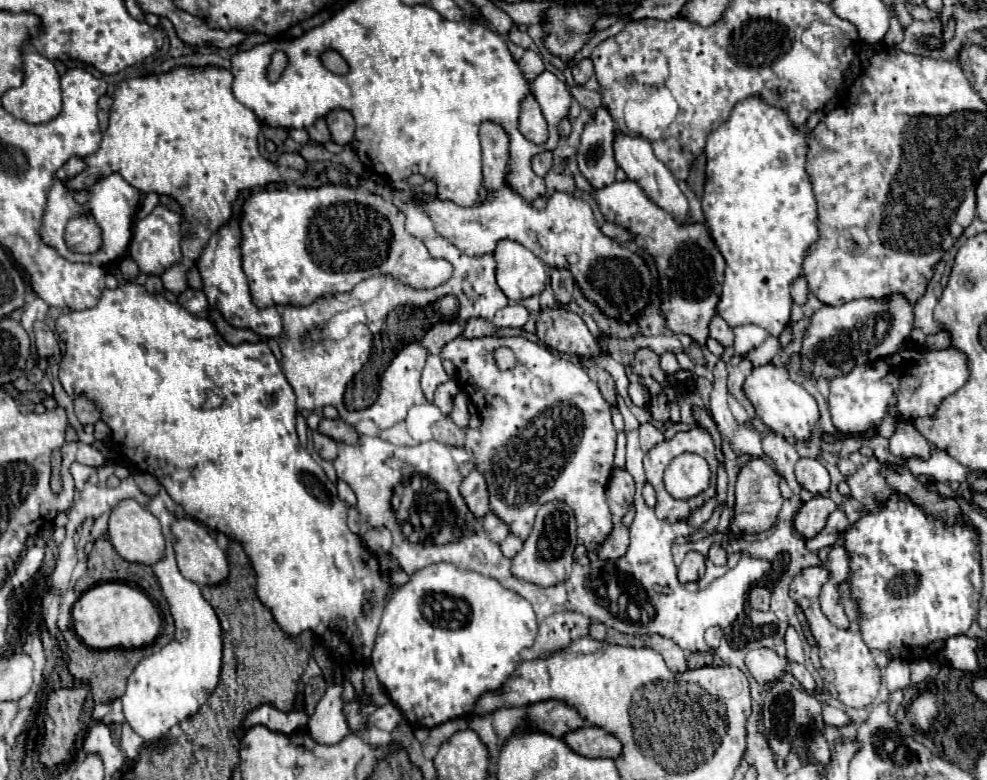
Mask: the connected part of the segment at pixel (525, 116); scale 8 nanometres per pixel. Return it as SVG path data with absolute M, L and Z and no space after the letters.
M531 96L523 100L519 130L527 140L531 140L535 144L543 144L547 140L547 122L545 122L545 118L541 114L539 104Z

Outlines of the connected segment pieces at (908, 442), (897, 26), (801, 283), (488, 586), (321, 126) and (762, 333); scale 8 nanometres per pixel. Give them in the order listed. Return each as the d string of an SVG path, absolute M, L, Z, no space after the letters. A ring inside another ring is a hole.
M897 420L897 432L893 434L891 442L891 454L899 458L921 458L927 460L931 456L929 442L917 432L913 422Z
M892 16L890 21L890 28L883 38L883 43L887 47L894 47L903 40L904 29L898 21L897 17Z
M797 278L791 286L791 296L793 296L793 302L797 302L799 306L807 302L807 294L809 294L809 288L807 288L807 282L803 278Z
M441 562L415 572L407 584L393 592L379 624L371 666L385 694L403 712L409 726L433 728L471 714L475 700L483 692L501 688L519 664L521 650L531 648L535 636L537 618L525 598L503 588L495 578Z
M319 118L313 126L309 126L309 128L307 128L307 132L309 132L309 138L311 138L313 142L317 142L317 144L325 144L325 142L329 142L329 140L331 140L329 128L327 128L327 124L325 124L325 120L323 120L323 118Z
M747 324L747 326L739 326L735 328L735 354L749 354L751 348L757 348L765 342L765 338L769 336L766 330Z

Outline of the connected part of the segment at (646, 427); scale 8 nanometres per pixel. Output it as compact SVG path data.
M645 422L639 426L639 436L641 436L641 448L645 452L663 440L663 432L659 428L655 428L651 422Z

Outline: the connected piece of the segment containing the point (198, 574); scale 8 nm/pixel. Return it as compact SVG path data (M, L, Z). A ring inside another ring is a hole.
M179 518L173 524L173 536L175 536L175 552L177 552L177 566L185 578L199 586L215 586L223 582L229 574L229 564L227 564L227 554L219 548L217 540L209 534L209 530L199 524L193 518Z

